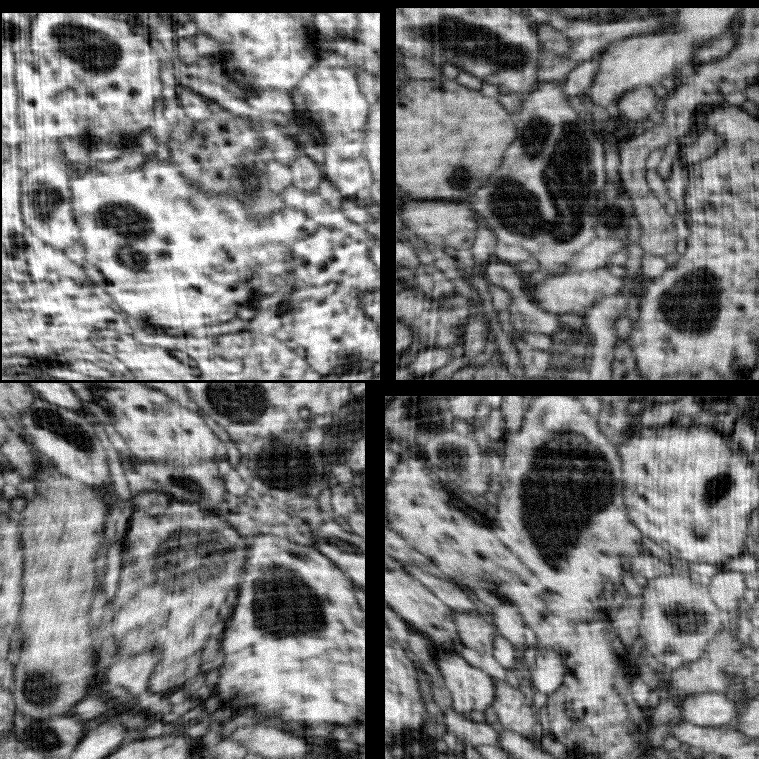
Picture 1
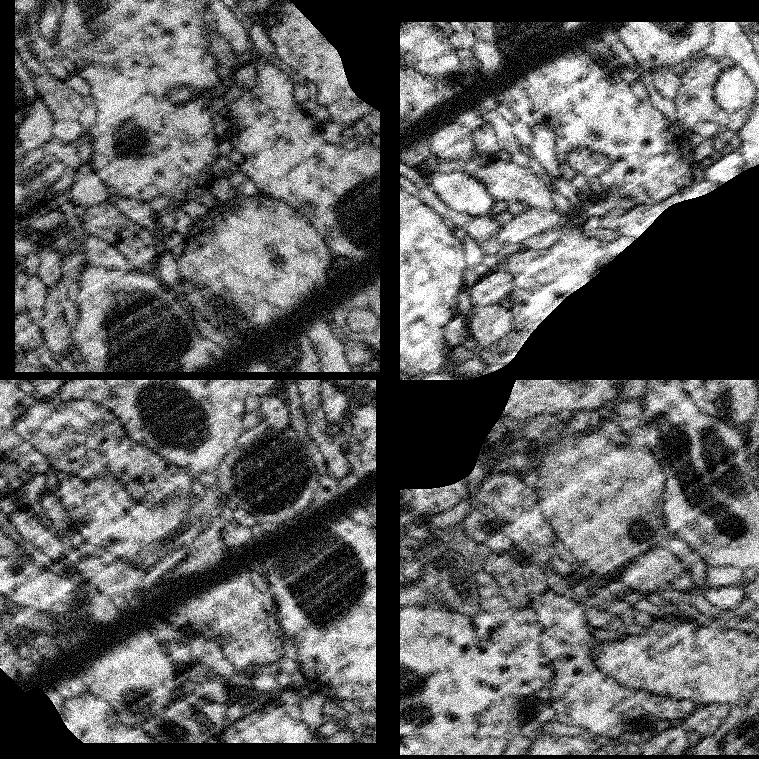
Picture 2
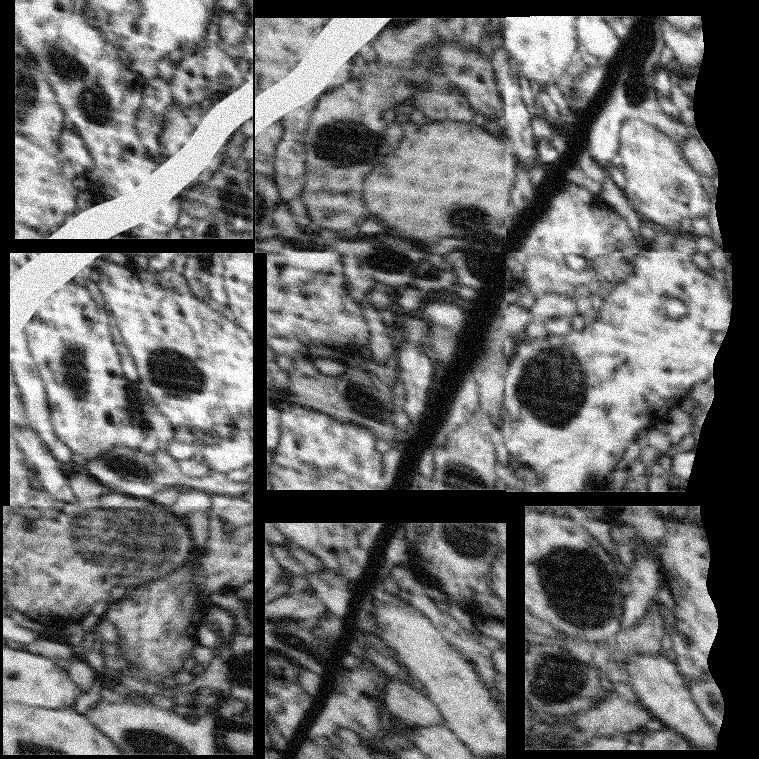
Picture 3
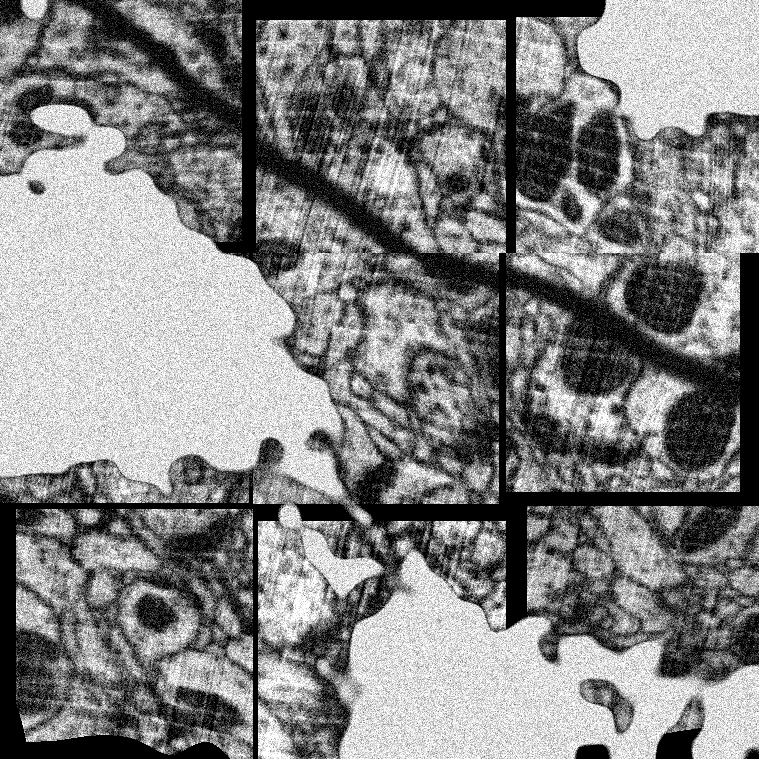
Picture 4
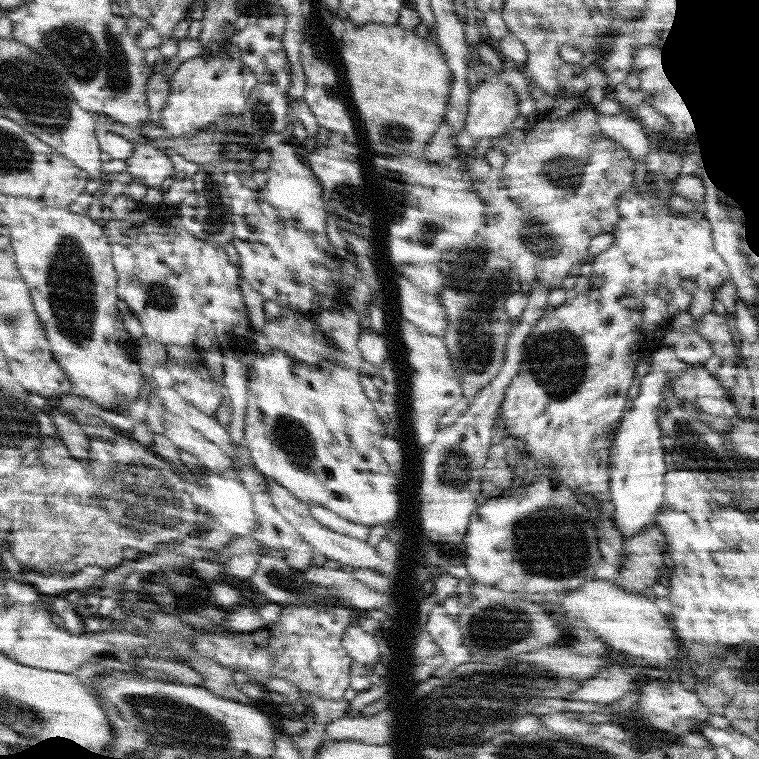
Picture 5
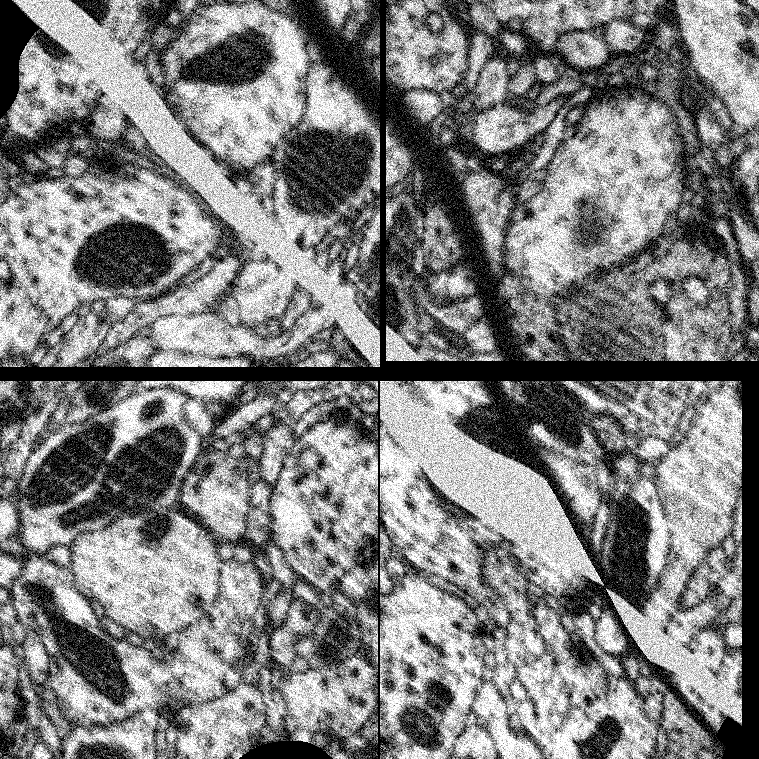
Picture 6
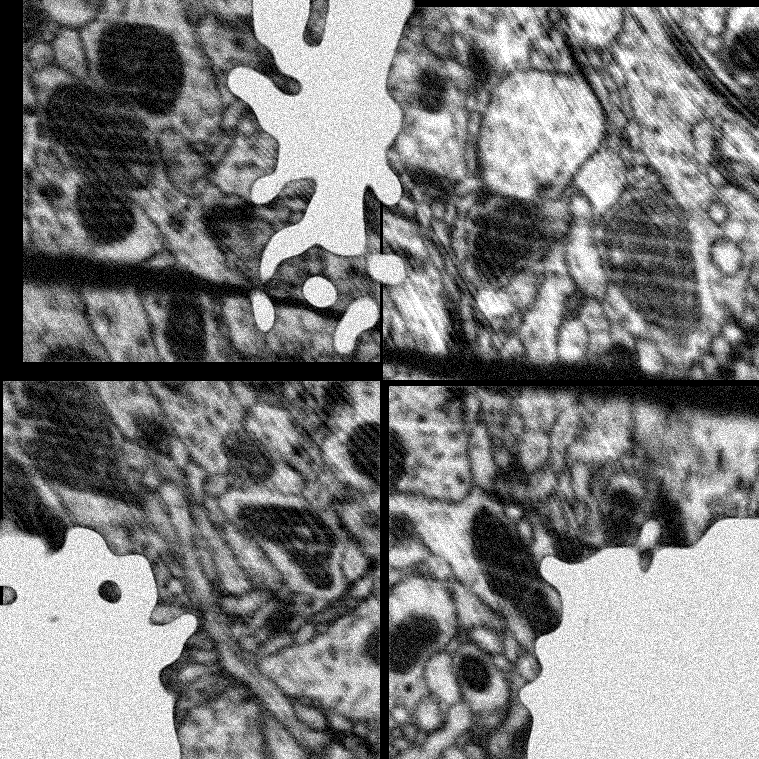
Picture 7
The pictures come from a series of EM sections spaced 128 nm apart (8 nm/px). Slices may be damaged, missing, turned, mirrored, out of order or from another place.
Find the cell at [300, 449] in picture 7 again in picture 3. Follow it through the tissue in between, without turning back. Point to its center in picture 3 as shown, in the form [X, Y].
[226, 457]

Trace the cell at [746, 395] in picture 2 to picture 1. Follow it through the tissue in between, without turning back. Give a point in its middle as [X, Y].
[636, 106]

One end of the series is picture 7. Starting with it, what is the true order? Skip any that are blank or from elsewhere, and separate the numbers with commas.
7, 5, 3, 4, 6, 1, 2

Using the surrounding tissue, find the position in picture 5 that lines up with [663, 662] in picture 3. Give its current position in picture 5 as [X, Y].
[653, 606]

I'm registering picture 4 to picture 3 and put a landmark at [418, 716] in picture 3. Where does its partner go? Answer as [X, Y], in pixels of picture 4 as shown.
[593, 567]

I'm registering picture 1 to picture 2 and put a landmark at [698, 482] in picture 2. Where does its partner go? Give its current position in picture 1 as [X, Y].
[538, 169]

